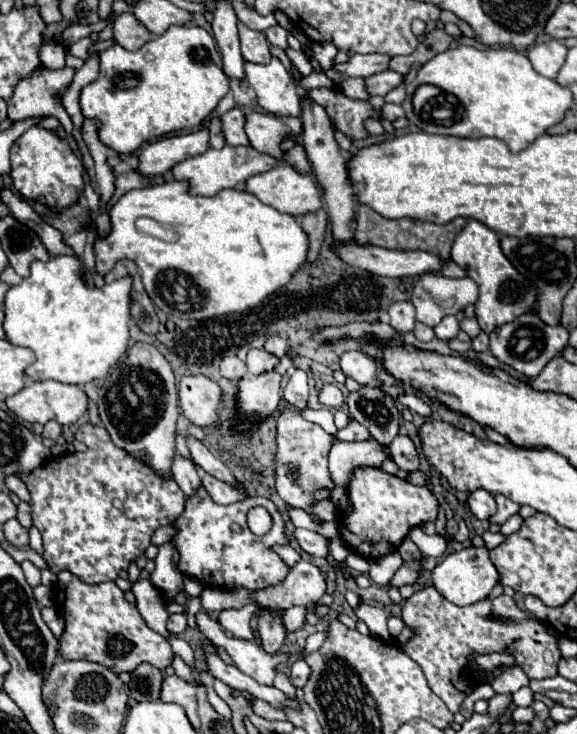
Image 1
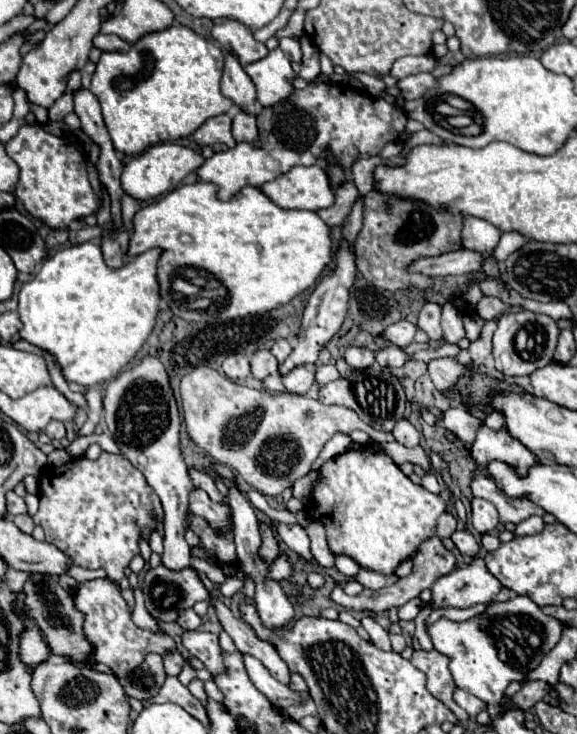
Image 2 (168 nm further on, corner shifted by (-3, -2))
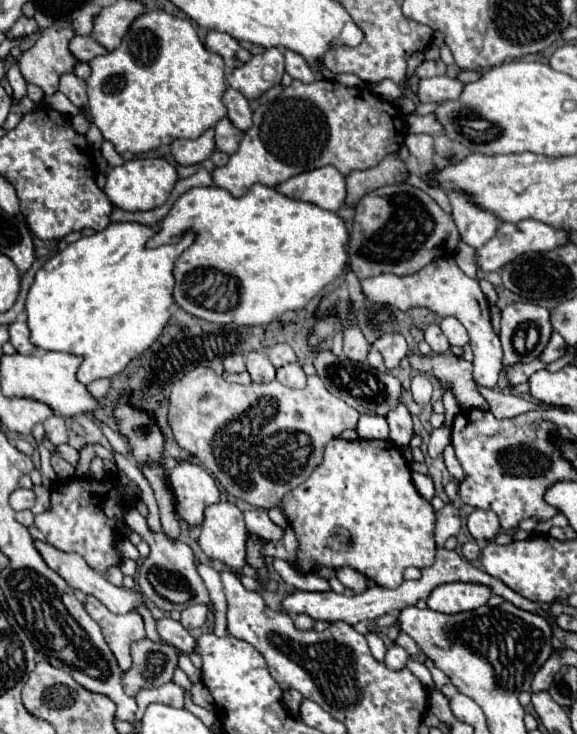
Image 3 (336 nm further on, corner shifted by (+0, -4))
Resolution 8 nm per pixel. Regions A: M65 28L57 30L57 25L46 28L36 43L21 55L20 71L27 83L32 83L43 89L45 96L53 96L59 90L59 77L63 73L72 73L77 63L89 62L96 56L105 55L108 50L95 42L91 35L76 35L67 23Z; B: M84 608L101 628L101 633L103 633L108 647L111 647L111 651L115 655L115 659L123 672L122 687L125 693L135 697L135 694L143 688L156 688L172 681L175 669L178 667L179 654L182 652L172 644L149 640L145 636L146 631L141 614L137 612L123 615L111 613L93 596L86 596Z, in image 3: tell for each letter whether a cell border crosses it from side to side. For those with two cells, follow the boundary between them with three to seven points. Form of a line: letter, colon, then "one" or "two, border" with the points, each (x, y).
A: two, border (75, 34), (67, 46), (68, 51), (78, 62)
B: two, border (145, 637), (137, 639), (129, 647), (131, 665), (123, 673)

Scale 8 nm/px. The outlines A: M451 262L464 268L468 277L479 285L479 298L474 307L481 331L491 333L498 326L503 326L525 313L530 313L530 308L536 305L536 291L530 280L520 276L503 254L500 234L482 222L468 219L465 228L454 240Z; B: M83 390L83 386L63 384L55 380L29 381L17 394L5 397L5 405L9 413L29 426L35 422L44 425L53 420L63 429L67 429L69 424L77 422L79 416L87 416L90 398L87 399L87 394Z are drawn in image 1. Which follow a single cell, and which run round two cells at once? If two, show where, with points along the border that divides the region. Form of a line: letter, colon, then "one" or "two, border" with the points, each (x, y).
A: one
B: one

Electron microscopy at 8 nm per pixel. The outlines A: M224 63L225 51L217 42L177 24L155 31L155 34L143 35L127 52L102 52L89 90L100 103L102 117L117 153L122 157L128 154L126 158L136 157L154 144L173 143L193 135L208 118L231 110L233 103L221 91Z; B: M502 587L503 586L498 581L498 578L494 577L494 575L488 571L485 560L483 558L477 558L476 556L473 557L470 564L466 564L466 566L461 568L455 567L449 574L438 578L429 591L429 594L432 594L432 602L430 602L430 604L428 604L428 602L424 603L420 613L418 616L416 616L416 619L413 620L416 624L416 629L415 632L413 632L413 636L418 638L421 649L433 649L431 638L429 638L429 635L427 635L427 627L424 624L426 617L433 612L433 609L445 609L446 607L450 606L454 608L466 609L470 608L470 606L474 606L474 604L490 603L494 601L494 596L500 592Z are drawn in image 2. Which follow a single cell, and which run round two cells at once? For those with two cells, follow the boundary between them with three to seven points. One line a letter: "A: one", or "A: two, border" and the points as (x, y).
A: one
B: one

